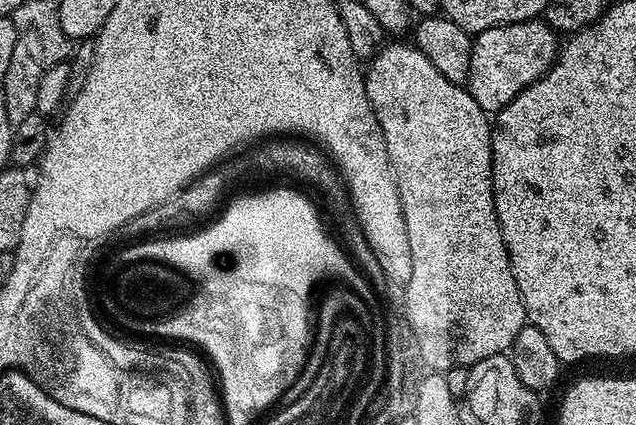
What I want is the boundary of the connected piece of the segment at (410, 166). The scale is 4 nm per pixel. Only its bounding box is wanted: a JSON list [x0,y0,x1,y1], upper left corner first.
[363,39,528,371]

